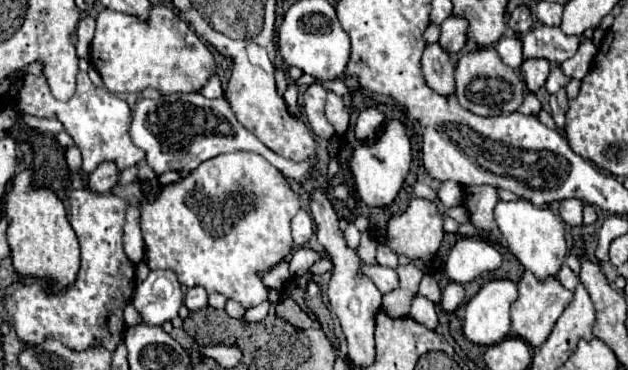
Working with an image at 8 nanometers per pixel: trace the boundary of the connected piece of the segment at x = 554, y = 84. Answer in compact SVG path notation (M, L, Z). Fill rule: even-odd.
M556 64L556 66L552 66L550 76L548 76L548 80L546 80L544 86L546 86L548 94L556 94L560 88L566 88L568 82L570 82L570 78L560 70L560 64Z

